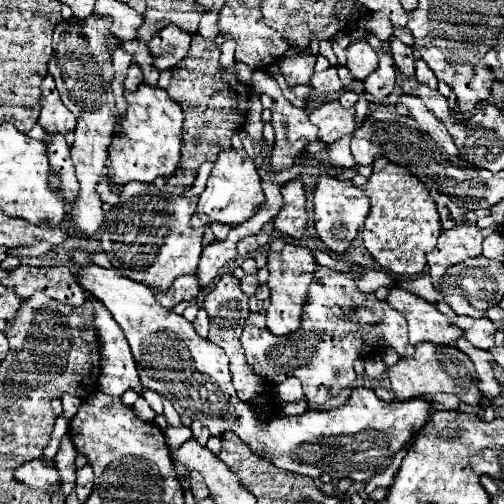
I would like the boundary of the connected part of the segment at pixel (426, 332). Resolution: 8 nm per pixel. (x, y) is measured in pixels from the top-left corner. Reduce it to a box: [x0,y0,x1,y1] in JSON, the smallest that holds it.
[386,288,462,346]

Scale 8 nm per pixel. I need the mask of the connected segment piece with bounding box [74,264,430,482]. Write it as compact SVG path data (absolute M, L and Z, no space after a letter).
M94 264L80 268L74 276L88 294L110 310L126 334L140 374L140 384L146 390L154 390L168 398L180 416L204 422L212 436L236 432L254 454L270 460L282 470L304 474L314 480L322 474L330 474L334 480L350 478L352 482L366 482L392 464L392 454L402 450L430 416L428 400L414 398L410 402L386 404L378 400L374 390L354 388L340 408L308 410L300 416L272 414L264 420L238 398L228 372L226 352L200 338L184 316L162 308L148 286L118 276L112 268L104 270Z

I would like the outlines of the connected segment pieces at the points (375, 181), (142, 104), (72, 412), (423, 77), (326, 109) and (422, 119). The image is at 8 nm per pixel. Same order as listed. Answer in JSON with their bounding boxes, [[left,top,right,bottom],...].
[[362,156,442,276],[106,84,182,186],[62,396,80,422],[416,60,438,88],[310,102,354,144],[400,96,458,156]]

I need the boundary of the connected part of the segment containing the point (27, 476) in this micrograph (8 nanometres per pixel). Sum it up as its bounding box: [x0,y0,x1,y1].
[14,460,60,494]

